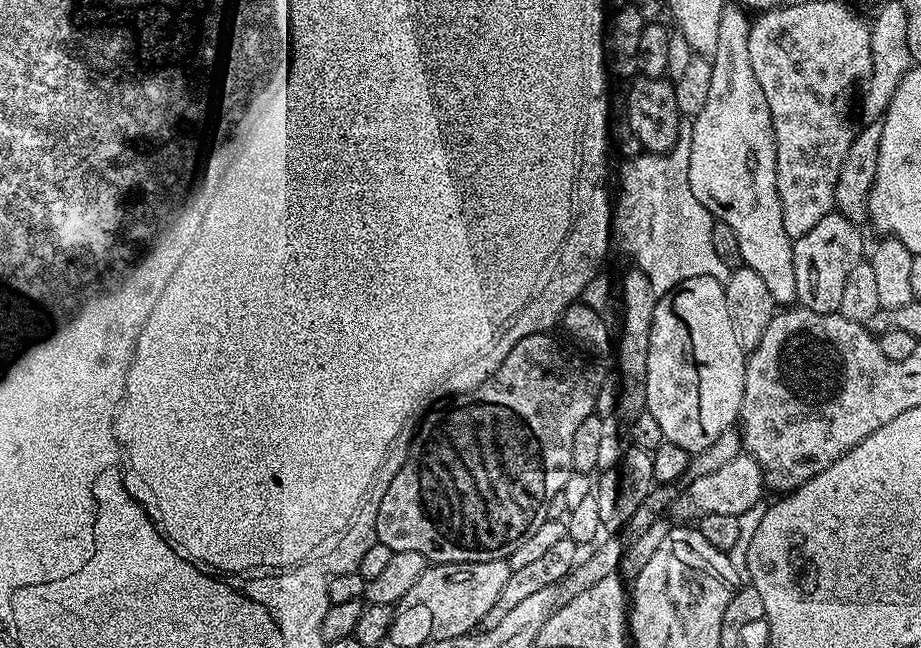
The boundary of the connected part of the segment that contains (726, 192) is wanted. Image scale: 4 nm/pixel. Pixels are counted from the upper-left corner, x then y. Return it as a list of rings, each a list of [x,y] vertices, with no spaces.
[[[729,6],[724,9],[722,14],[722,22],[718,28],[718,42],[716,43],[715,52],[711,53],[713,73],[711,75],[710,94],[707,95],[706,106],[702,107],[691,121],[690,131],[692,133],[692,145],[690,146],[690,170],[688,177],[690,178],[690,190],[694,190],[694,198],[698,198],[698,202],[702,202],[702,206],[706,206],[706,210],[712,213],[717,221],[730,226],[730,230],[734,230],[738,237],[738,247],[741,250],[741,258],[743,267],[754,270],[754,274],[760,275],[766,282],[770,294],[774,294],[777,305],[792,306],[797,303],[796,283],[794,282],[794,254],[792,253],[792,239],[786,234],[786,226],[782,226],[782,202],[778,198],[778,186],[776,185],[776,139],[774,138],[774,126],[770,118],[770,106],[766,102],[766,94],[762,94],[762,86],[758,86],[758,78],[754,78],[754,69],[750,66],[750,16],[743,7],[735,8]]]

